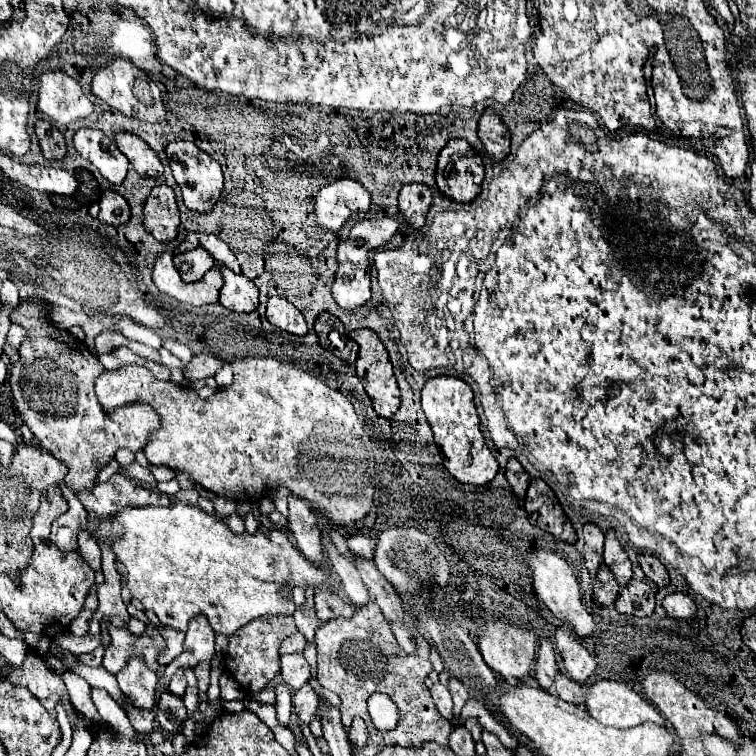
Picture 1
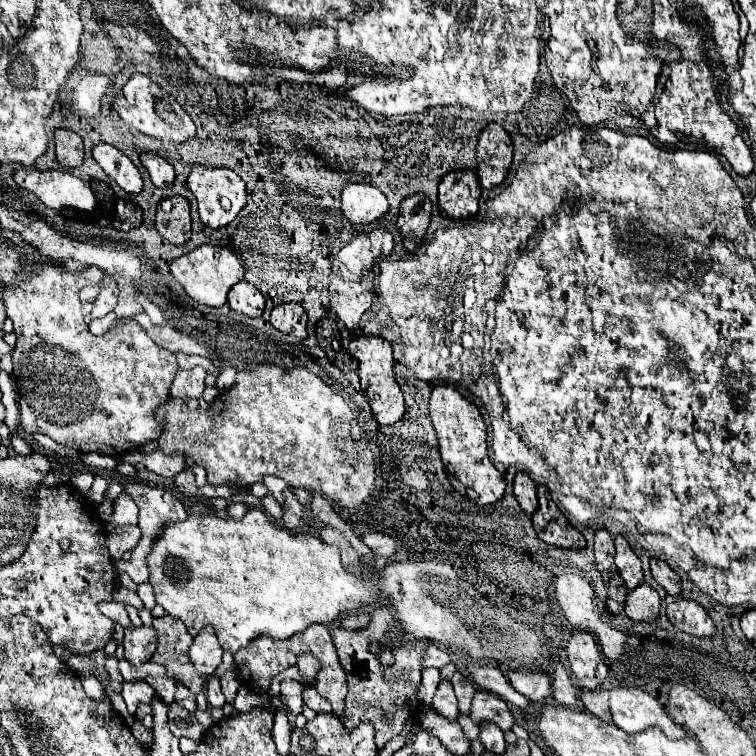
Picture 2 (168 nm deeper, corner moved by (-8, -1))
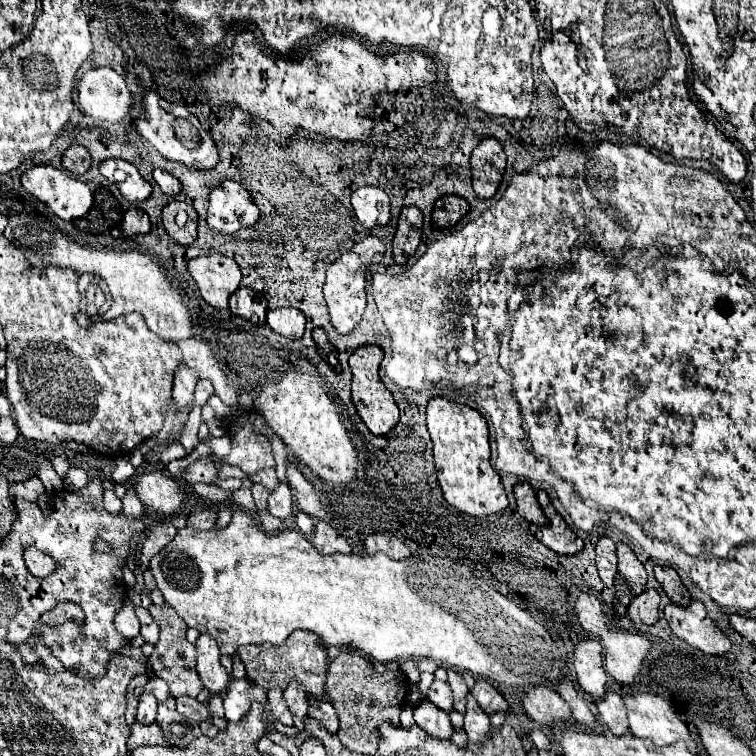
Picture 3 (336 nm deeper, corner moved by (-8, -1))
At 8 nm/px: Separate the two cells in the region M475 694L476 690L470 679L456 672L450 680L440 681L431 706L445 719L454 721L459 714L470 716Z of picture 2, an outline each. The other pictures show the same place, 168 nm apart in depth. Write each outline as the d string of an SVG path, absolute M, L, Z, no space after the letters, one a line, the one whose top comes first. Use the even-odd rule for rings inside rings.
M460 672L454 673L449 681L455 691L459 714L470 716L473 697L476 694L473 684Z
M441 680L436 689L436 694L431 706L435 712L449 721L457 720L459 715L458 702L452 683L449 680Z

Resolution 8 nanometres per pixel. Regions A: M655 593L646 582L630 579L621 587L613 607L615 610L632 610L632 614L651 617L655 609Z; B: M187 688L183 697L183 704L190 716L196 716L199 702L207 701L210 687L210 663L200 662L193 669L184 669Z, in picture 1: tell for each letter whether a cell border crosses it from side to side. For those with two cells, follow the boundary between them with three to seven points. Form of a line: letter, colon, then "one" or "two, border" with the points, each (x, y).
A: one
B: two, border (193, 668), (198, 696), (201, 700)

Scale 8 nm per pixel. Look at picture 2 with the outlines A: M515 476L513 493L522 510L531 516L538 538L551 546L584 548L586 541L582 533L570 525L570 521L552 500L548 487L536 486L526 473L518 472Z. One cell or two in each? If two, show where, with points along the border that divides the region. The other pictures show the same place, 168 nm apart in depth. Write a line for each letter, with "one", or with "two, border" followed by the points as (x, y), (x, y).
A: two, border (537, 486), (538, 505), (530, 515)

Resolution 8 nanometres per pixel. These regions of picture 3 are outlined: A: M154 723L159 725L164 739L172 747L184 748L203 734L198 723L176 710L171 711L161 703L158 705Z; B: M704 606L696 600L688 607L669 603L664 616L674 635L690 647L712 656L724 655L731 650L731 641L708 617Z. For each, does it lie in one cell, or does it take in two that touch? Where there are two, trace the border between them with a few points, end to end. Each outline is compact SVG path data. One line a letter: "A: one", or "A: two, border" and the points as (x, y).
A: one
B: one

